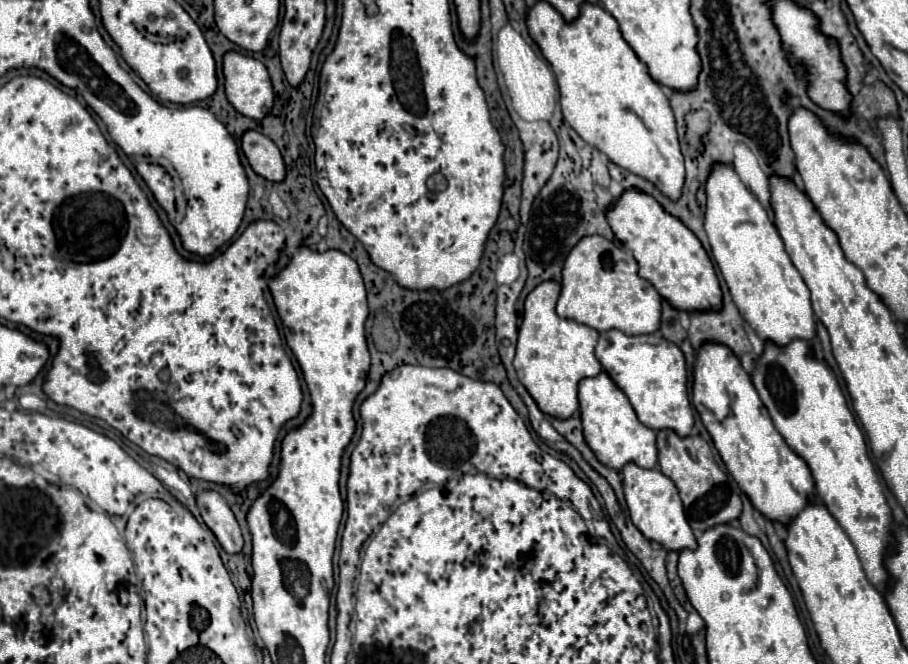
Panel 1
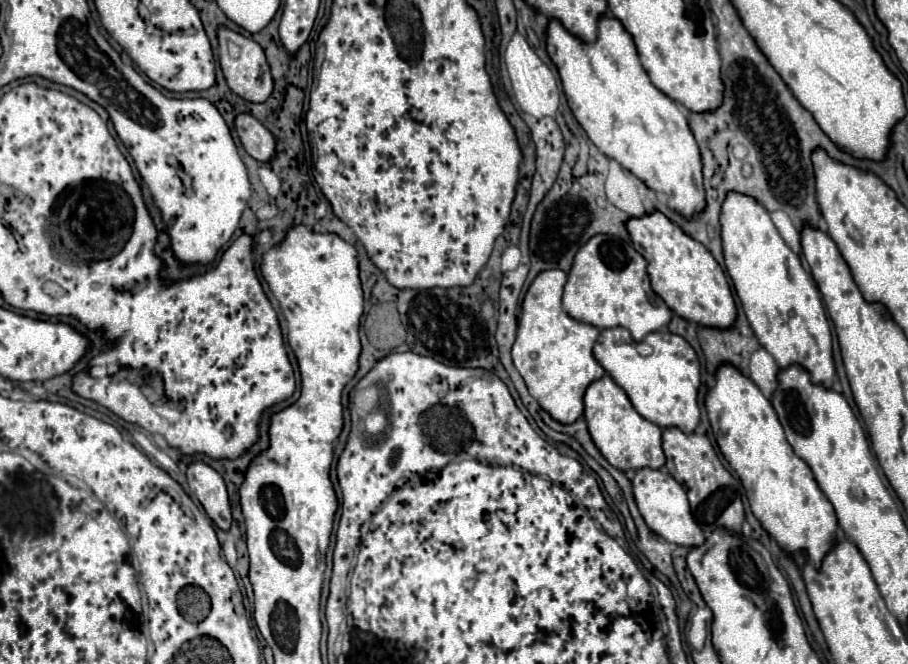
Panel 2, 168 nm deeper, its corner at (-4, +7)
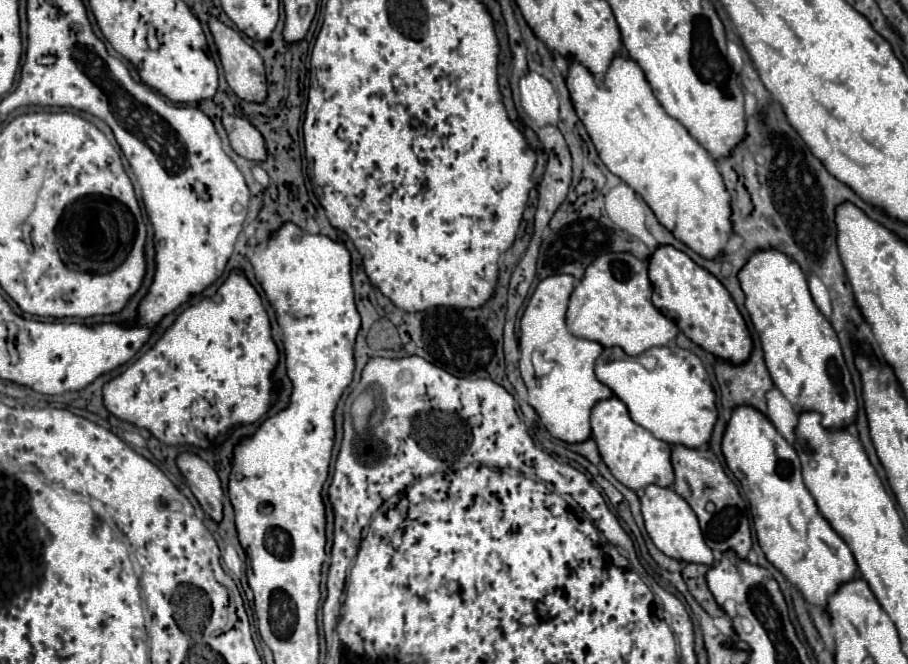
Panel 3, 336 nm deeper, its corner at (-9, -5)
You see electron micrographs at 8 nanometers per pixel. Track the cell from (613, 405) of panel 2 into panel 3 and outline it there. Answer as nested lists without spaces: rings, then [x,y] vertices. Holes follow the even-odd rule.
[[[618,397],[602,399],[592,407],[592,439],[598,443],[598,451],[612,471],[612,475],[632,491],[644,489],[652,483],[660,487],[670,487],[674,481],[674,471],[670,463],[672,445],[656,439],[650,431],[634,423],[628,415],[626,405]]]

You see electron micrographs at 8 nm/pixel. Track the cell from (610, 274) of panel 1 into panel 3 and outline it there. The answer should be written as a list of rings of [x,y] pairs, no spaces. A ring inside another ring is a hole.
[[[604,253],[586,269],[580,285],[570,295],[566,325],[572,335],[600,343],[602,347],[622,347],[630,357],[638,357],[650,347],[666,345],[678,335],[678,327],[666,319],[650,301],[652,285],[646,263],[632,253]]]

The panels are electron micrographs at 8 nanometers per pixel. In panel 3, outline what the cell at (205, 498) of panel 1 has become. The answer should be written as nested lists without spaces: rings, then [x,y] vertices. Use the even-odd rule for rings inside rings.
[[[184,453],[178,457],[178,467],[190,487],[190,491],[194,493],[194,497],[198,499],[198,503],[202,505],[204,513],[208,517],[212,517],[216,523],[222,521],[222,485],[220,479],[216,475],[216,471],[198,455],[192,453]]]

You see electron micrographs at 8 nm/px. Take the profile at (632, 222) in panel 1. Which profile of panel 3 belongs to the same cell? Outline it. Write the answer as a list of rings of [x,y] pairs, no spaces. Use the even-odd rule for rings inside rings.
[[[658,245],[648,259],[648,273],[654,287],[652,303],[658,311],[662,311],[662,315],[676,323],[676,327],[688,339],[726,361],[742,363],[742,359],[748,359],[752,341],[744,317],[740,315],[736,303],[730,299],[726,287],[722,287],[722,283],[718,283],[718,279],[714,279],[710,271],[696,265],[686,253],[678,251],[676,247]]]

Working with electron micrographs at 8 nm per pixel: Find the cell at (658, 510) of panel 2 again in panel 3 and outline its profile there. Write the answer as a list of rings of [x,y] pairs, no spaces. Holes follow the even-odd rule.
[[[648,485],[644,489],[644,495],[640,499],[642,503],[642,515],[644,515],[644,523],[646,523],[646,531],[652,539],[652,543],[666,553],[672,559],[678,561],[686,561],[686,563],[704,563],[704,565],[712,565],[714,557],[710,547],[704,543],[698,519],[694,515],[694,511],[690,509],[690,505],[670,487],[660,487],[660,485]]]

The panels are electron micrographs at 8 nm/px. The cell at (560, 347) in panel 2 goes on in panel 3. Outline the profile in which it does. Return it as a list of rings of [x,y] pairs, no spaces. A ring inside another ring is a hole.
[[[554,275],[540,281],[536,291],[532,293],[520,321],[520,375],[528,389],[528,403],[536,409],[550,435],[566,443],[582,443],[590,437],[590,409],[600,399],[610,399],[612,391],[594,375],[594,361],[602,353],[602,345],[596,341],[574,337],[564,323],[564,313],[572,289],[572,275]],[[534,351],[540,351],[546,361],[554,363],[554,369],[544,377],[538,377],[534,373]]]

